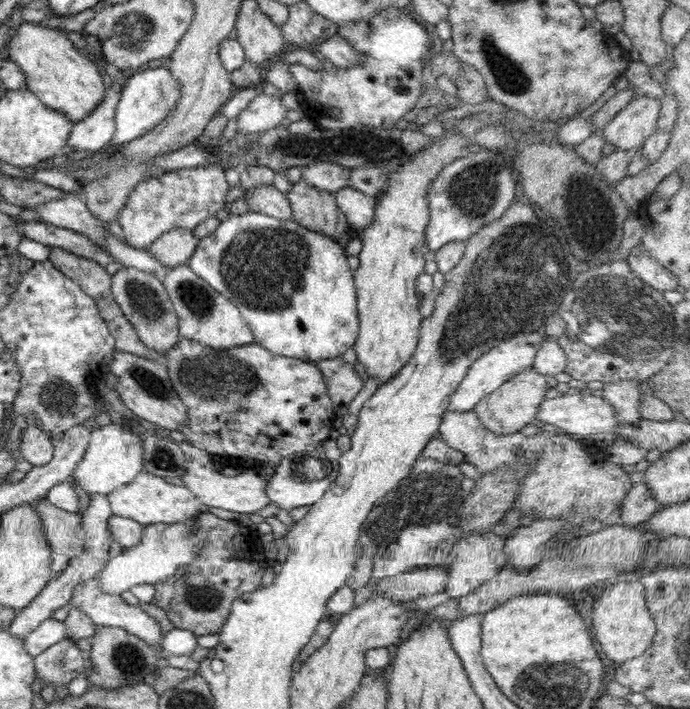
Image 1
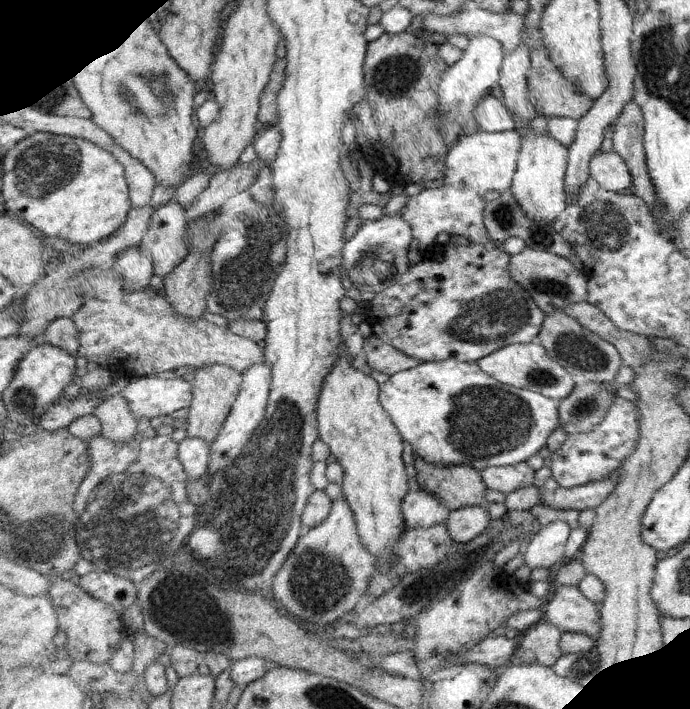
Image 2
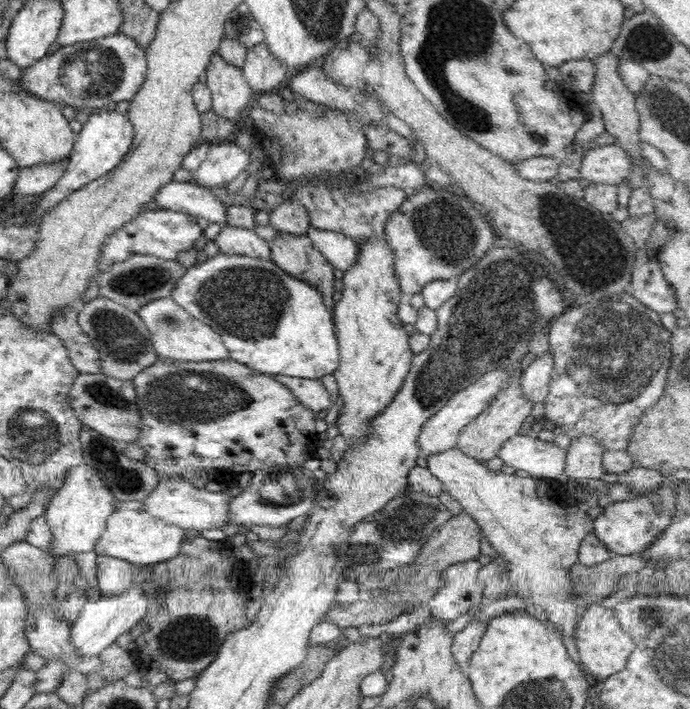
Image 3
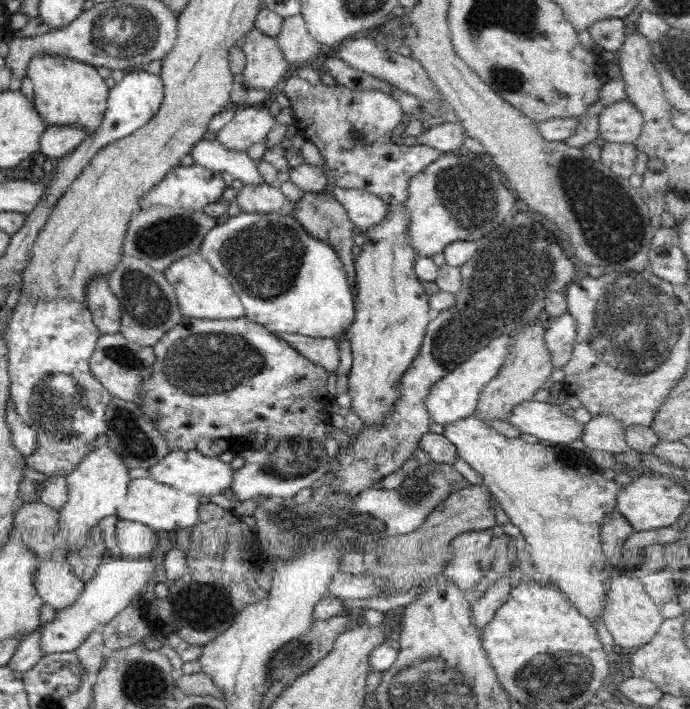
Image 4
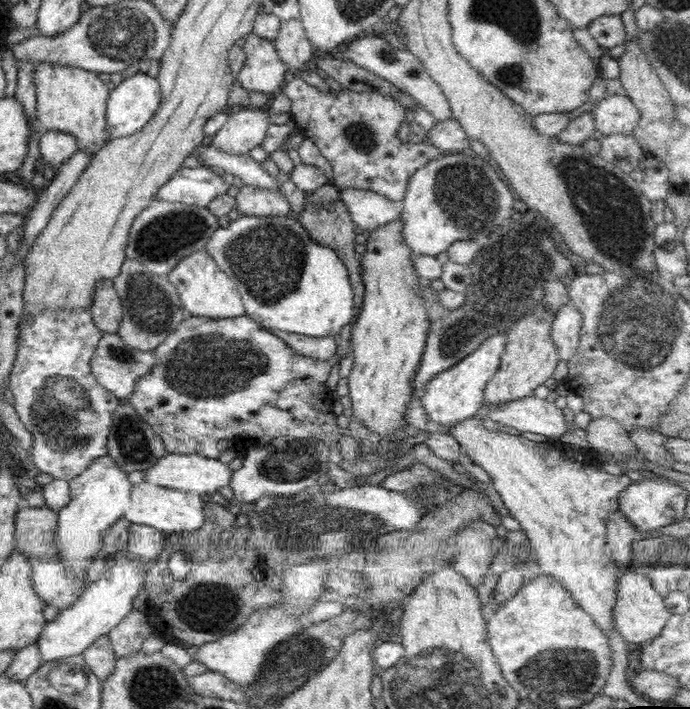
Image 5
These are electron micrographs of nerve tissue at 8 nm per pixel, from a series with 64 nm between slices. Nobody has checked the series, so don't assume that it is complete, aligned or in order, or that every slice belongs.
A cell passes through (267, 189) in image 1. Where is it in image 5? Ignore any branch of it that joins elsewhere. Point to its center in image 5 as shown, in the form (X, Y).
(248, 202)

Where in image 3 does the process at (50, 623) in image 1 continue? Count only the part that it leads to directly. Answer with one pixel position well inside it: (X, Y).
(21, 691)

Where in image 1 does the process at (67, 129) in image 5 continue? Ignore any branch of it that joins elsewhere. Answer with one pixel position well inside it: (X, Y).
(61, 80)

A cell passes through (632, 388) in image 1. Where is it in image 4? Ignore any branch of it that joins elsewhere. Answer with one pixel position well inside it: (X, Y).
(602, 433)

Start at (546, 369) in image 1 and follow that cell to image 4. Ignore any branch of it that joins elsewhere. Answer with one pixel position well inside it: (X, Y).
(559, 338)

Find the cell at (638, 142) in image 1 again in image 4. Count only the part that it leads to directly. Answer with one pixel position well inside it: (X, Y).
(621, 123)

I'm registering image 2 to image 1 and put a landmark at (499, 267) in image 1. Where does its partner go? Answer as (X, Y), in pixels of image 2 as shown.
(263, 524)

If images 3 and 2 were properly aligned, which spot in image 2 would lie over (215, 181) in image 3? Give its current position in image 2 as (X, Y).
(553, 523)

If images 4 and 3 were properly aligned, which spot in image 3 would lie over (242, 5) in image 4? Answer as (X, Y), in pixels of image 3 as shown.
(205, 40)

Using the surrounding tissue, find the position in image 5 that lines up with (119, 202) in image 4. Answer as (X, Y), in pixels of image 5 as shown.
(120, 203)

